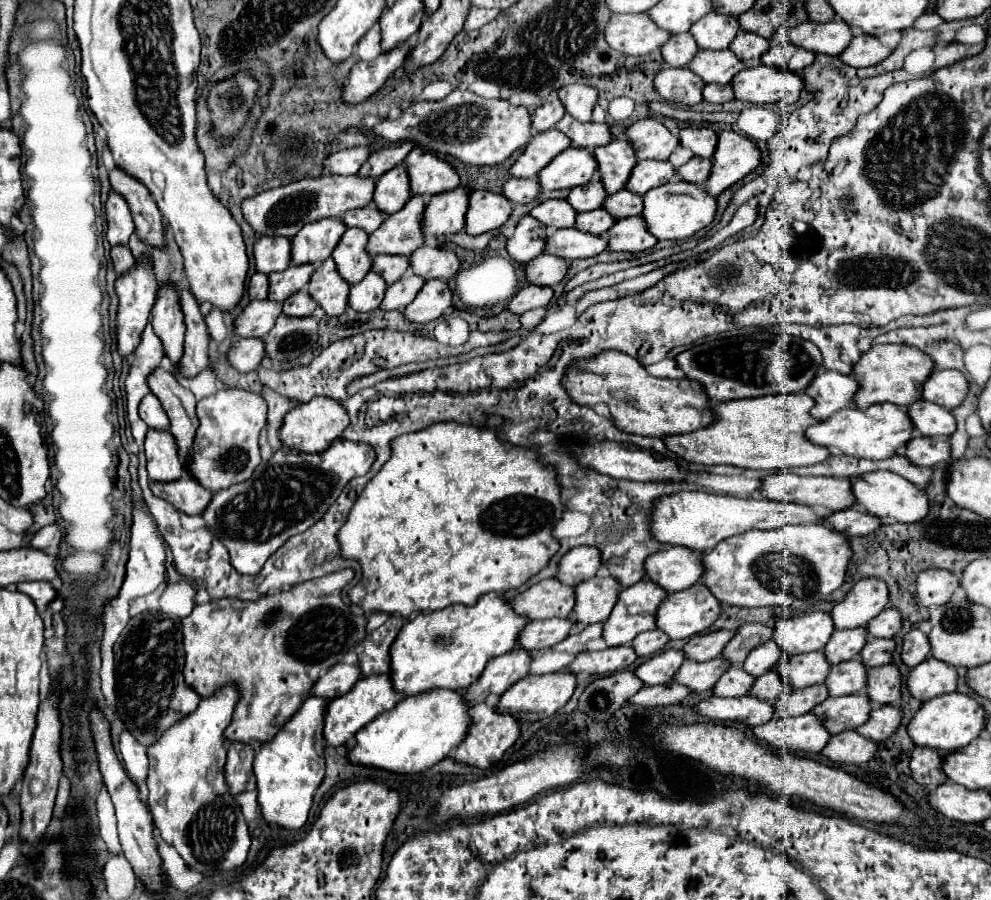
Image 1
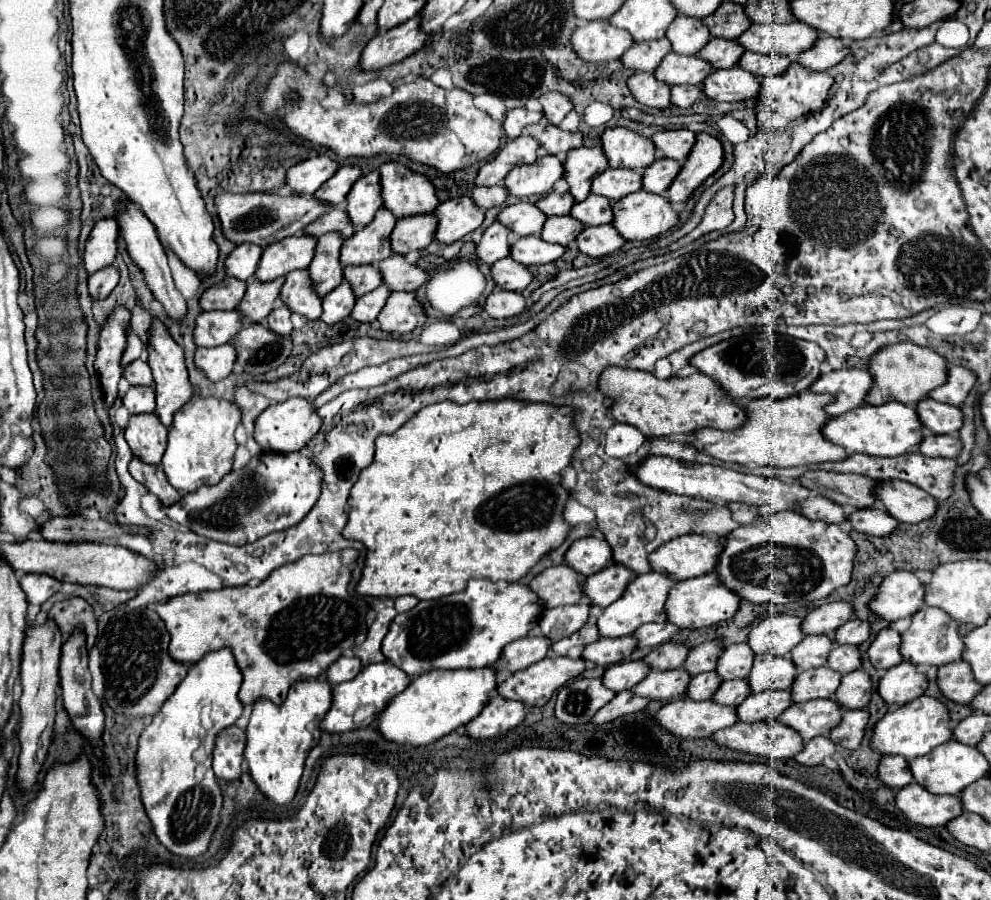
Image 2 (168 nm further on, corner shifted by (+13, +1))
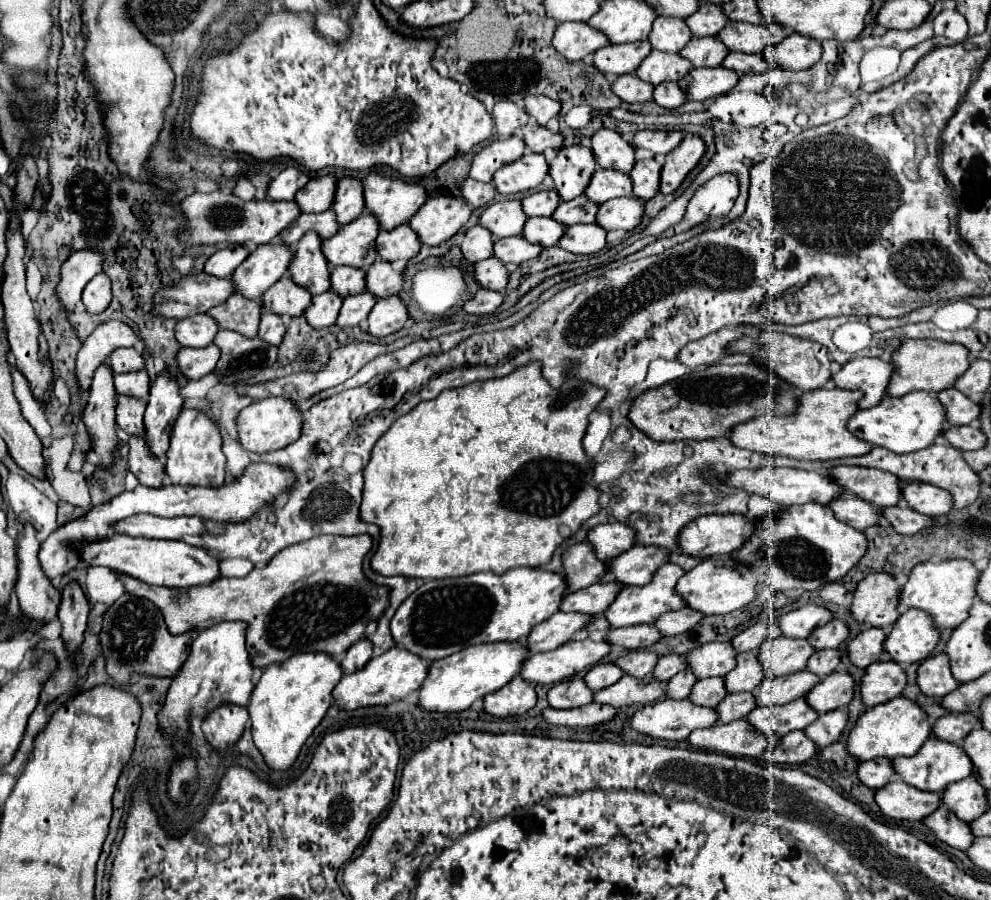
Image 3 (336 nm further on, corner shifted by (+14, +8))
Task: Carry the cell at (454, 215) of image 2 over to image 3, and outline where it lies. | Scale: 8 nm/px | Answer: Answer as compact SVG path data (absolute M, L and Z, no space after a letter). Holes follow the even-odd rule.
M437 196L429 198L409 220L409 224L423 244L439 246L467 224L471 212L471 206L463 198Z

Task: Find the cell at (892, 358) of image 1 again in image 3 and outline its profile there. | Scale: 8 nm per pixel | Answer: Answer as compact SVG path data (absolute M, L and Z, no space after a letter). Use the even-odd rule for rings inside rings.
M905 340L893 354L893 374L887 386L887 394L900 397L913 390L923 392L941 392L949 388L967 368L969 368L969 352L965 346L937 342L937 340Z

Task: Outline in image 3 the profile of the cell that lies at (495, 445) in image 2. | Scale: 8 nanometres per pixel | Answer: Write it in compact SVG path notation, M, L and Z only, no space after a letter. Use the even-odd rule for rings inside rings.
M527 364L525 368L517 368L505 378L493 378L481 384L469 384L465 388L445 390L437 398L427 400L413 408L413 412L401 416L397 424L393 424L381 440L377 440L369 464L363 468L363 500L361 500L361 520L369 524L377 524L381 530L381 540L377 552L371 558L371 568L381 576L405 576L405 578L423 578L423 580L441 580L441 578L459 578L467 574L475 574L481 570L491 570L495 574L505 574L517 566L537 568L551 560L555 548L573 536L579 526L599 512L599 490L591 486L593 466L585 456L581 440L585 436L587 418L603 400L605 390L595 388L591 384L583 384L579 380L569 380L561 386L563 390L553 390L549 382L541 376L539 364Z

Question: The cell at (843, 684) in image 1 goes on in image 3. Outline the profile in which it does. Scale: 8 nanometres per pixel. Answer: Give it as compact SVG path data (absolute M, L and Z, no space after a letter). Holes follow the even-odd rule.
M807 670L793 672L791 676L777 676L777 678L767 676L757 692L759 706L777 706L787 704L795 698L803 698L819 682L821 678Z

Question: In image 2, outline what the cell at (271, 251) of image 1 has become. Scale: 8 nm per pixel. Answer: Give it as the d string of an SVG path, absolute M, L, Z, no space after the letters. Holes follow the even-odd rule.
M242 243L238 245L224 261L224 271L228 277L236 277L240 281L248 281L252 279L258 261L260 261L262 249L252 245L252 243Z

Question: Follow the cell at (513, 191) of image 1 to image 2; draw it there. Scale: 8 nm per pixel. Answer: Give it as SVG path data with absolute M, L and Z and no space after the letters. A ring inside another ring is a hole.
M492 185L492 187L474 187L470 191L470 197L474 199L474 203L478 205L478 209L486 211L490 207L498 207L504 203L504 199L508 197L508 191L504 189L504 185Z

